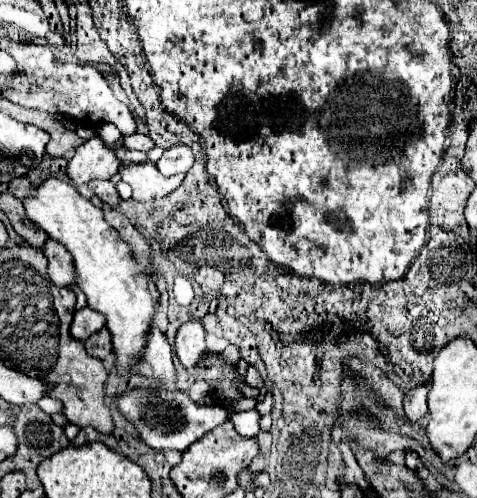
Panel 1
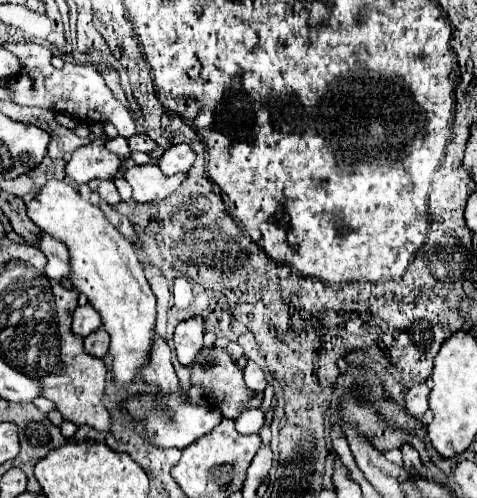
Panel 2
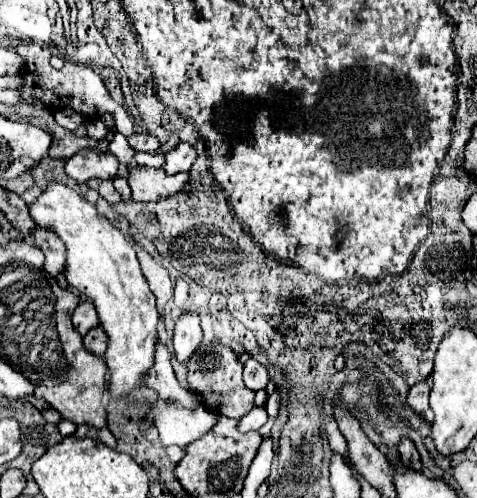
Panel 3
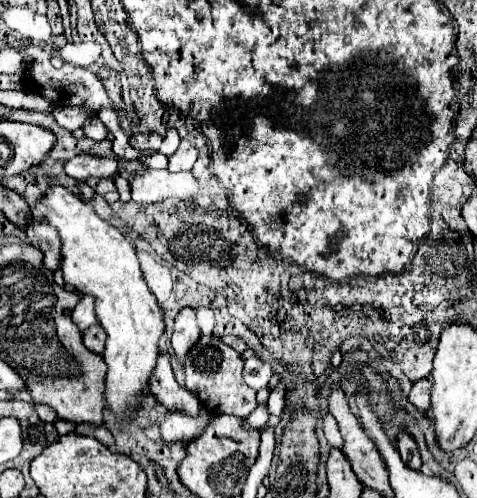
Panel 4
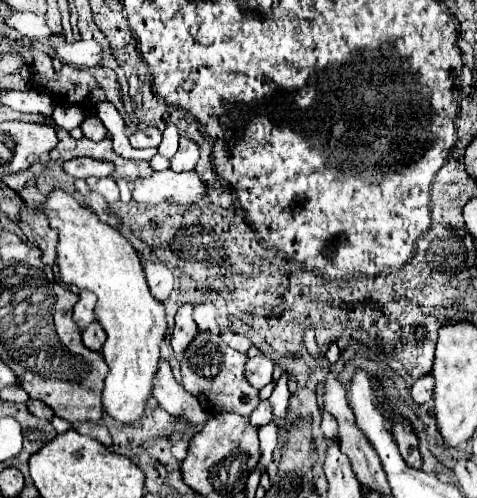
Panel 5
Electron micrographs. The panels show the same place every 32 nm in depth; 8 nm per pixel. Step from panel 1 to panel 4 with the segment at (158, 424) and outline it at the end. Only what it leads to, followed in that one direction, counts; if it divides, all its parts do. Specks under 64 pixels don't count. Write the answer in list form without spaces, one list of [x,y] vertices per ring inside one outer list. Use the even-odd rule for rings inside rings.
[[[206,410],[200,412],[200,418],[190,418],[184,412],[168,412],[166,422],[160,426],[164,442],[190,442],[202,434],[202,430],[210,422],[210,414]]]

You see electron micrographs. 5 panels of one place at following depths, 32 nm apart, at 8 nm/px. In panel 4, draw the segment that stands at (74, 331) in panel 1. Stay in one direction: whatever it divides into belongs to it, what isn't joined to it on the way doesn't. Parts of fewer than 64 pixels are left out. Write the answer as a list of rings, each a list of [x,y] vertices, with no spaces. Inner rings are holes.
[[[82,294],[82,300],[76,304],[76,308],[74,308],[74,312],[72,312],[72,320],[74,320],[74,324],[84,332],[88,326],[92,326],[92,324],[96,324],[98,320],[96,320],[96,314],[94,314],[94,300],[92,300],[92,296],[88,296],[88,294]]]

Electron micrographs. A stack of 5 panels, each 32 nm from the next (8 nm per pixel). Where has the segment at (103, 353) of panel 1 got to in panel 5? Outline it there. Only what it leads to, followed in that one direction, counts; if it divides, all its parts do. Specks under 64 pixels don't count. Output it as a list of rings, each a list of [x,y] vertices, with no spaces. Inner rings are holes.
[[[94,320],[88,328],[82,330],[82,342],[90,350],[100,350],[102,344],[104,344],[104,340],[106,340],[106,332],[100,328],[98,320]]]

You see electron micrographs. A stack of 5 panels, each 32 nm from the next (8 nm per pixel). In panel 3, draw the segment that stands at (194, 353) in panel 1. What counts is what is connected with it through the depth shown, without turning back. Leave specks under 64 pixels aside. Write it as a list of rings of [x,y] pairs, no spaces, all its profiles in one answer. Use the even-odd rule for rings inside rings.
[[[184,312],[174,326],[174,352],[178,362],[186,362],[202,342],[202,328],[196,312]]]

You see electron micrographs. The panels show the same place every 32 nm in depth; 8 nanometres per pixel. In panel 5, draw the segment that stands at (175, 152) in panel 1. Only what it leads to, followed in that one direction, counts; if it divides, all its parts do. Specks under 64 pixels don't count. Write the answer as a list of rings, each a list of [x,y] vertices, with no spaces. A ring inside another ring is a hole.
[[[180,136],[180,146],[178,146],[178,152],[174,154],[174,158],[170,160],[170,168],[174,172],[194,170],[198,164],[198,158],[200,158],[200,146],[194,140]]]

